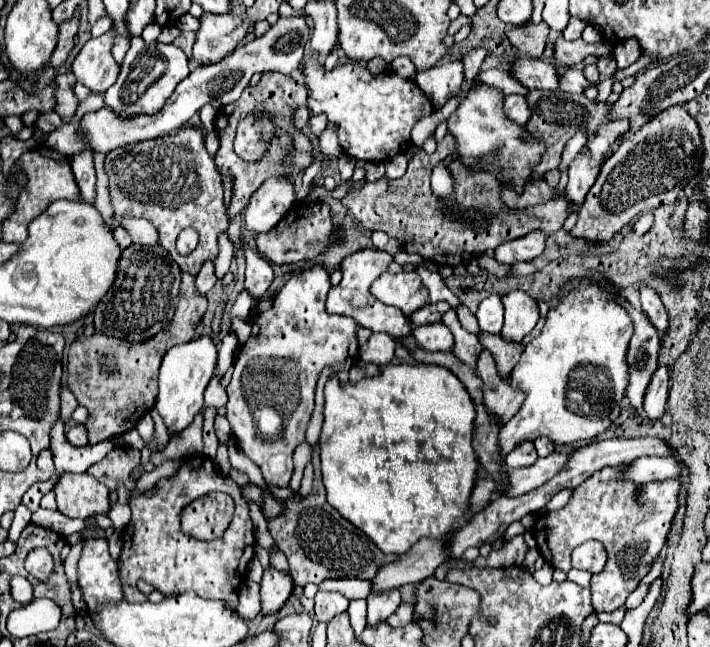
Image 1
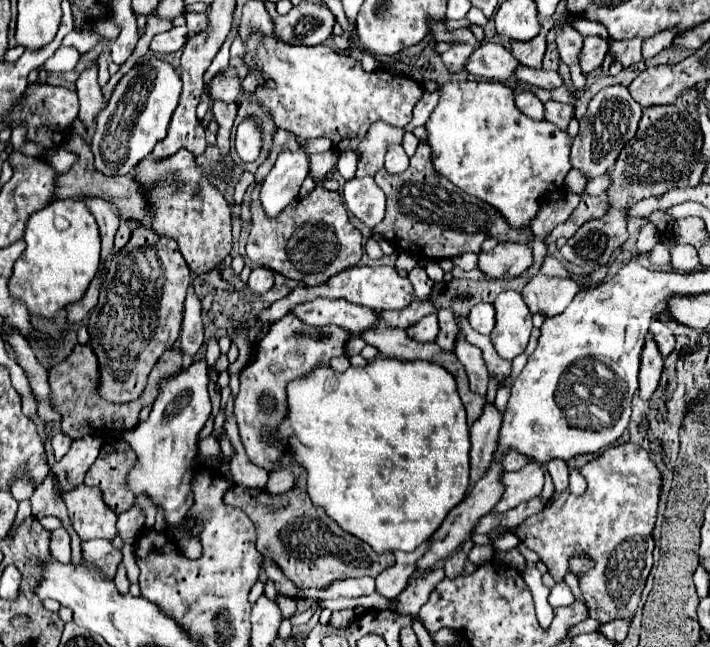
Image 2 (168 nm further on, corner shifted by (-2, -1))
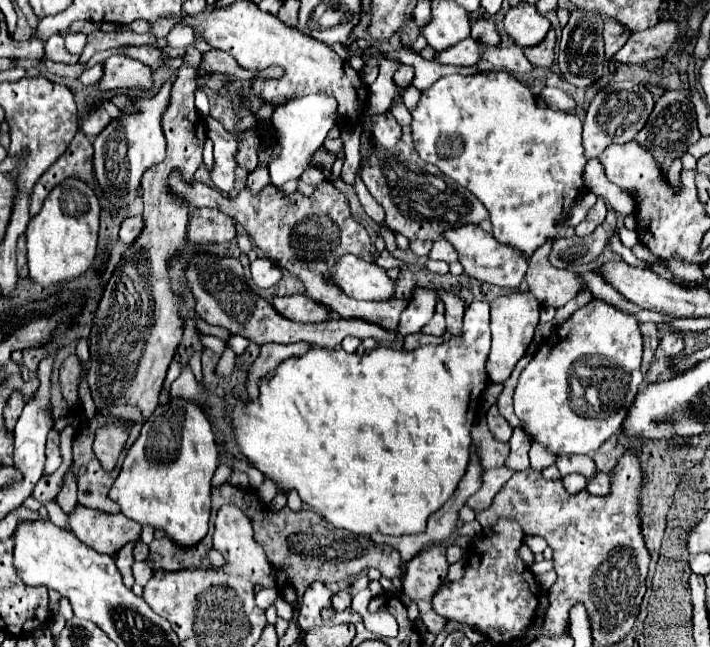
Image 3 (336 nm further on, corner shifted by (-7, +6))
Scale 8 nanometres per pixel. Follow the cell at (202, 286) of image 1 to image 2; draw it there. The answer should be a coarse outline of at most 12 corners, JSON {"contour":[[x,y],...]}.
{"contour":[[187,296],[179,346],[195,354],[203,344],[201,302]]}

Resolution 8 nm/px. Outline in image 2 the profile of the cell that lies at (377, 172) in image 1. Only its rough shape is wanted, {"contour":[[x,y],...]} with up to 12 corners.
{"contour":[[371,176],[347,180],[343,200],[367,228],[383,220],[385,194]]}

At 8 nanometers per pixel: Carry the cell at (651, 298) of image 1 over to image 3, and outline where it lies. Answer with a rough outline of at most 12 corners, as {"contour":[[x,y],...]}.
{"contour":[[664,333],[660,347],[668,357],[684,351],[678,333]]}

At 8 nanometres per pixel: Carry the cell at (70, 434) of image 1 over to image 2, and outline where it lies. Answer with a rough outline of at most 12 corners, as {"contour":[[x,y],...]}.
{"contour":[[63,432],[53,436],[55,460],[67,454],[73,444]]}

